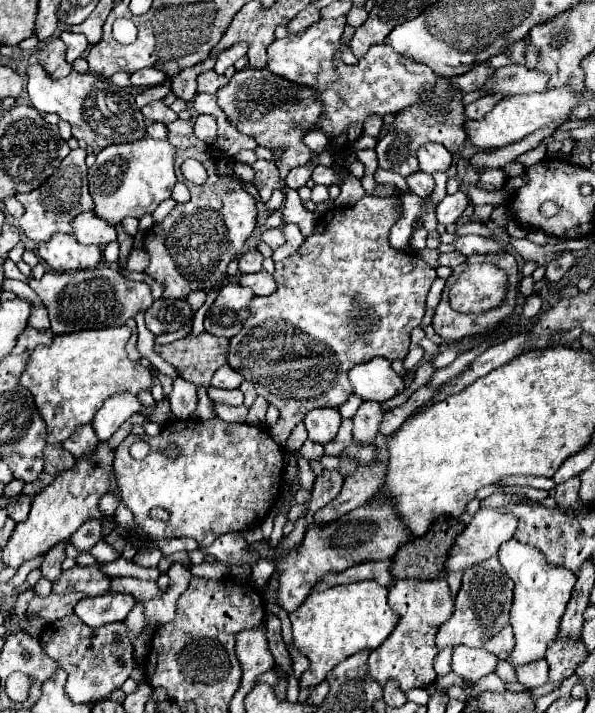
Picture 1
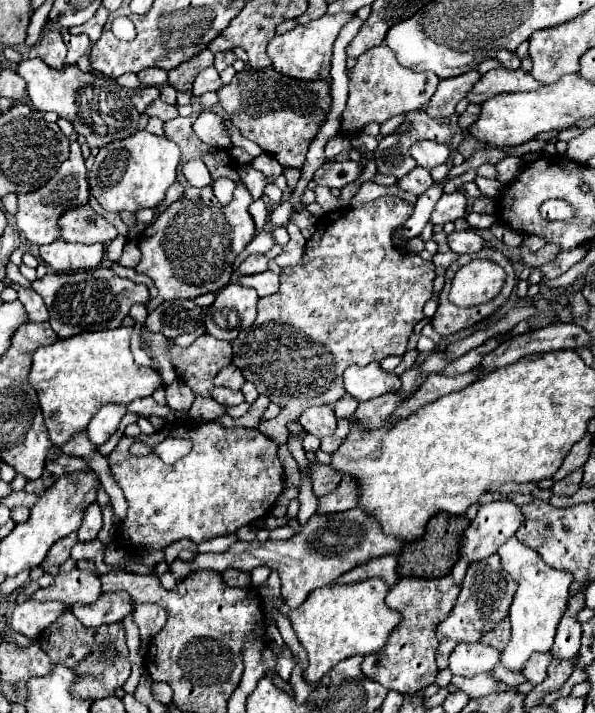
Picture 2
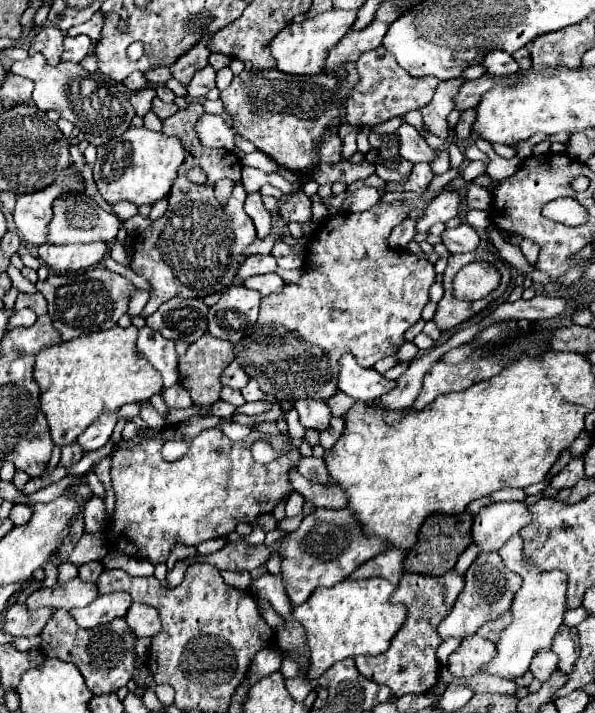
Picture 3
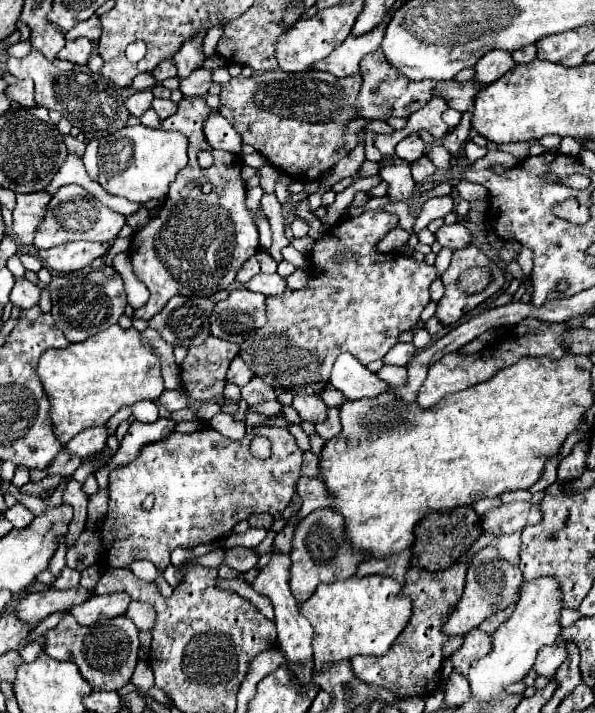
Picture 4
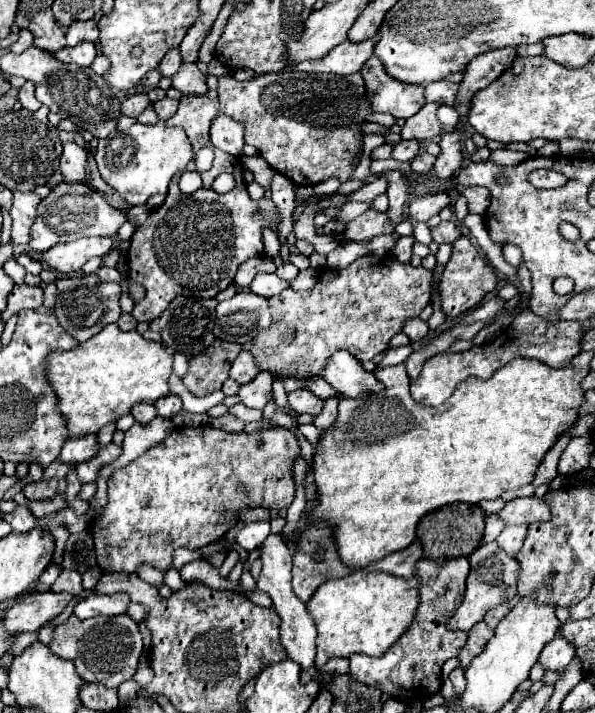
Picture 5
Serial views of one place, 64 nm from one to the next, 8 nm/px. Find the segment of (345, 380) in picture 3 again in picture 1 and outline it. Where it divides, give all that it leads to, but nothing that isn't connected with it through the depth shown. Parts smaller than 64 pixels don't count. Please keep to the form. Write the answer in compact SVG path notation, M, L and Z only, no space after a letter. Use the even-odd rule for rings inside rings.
M372 358L372 362L350 368L348 380L352 392L362 400L384 402L404 390L402 376L398 376L384 358Z

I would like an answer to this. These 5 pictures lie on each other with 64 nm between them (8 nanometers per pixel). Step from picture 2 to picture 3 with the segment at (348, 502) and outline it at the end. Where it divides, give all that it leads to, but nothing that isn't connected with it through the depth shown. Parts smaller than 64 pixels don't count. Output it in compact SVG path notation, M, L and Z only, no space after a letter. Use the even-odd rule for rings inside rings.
M257 441L250 447L254 460L258 463L269 463L269 458L277 458L282 452L274 450L266 441ZM296 470L290 476L292 478L292 488L304 496L308 504L314 508L344 508L346 498L342 498L342 490L338 490L334 484L314 484L308 478L300 476Z

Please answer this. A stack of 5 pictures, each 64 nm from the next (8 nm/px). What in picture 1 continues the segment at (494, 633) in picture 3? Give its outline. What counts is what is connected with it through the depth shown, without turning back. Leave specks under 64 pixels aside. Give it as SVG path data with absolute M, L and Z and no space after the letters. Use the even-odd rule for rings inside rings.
M504 626L494 638L490 638L484 648L490 650L492 654L496 654L500 660L506 660L508 658L508 652L510 652L510 646L514 646L514 636L512 636L512 626Z

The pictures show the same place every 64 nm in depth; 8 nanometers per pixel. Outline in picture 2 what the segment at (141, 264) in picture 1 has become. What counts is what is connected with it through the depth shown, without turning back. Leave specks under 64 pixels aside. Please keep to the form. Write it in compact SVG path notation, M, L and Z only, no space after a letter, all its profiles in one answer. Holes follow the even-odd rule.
M127 242L124 246L123 254L117 263L123 267L135 268L141 257L142 254L137 244Z

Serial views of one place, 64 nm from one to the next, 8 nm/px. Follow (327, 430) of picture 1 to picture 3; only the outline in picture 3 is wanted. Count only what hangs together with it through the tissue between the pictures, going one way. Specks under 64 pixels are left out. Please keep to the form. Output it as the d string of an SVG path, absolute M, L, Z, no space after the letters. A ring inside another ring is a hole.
M312 398L296 400L296 412L300 414L304 428L314 428L314 430L326 430L332 416L326 402Z

